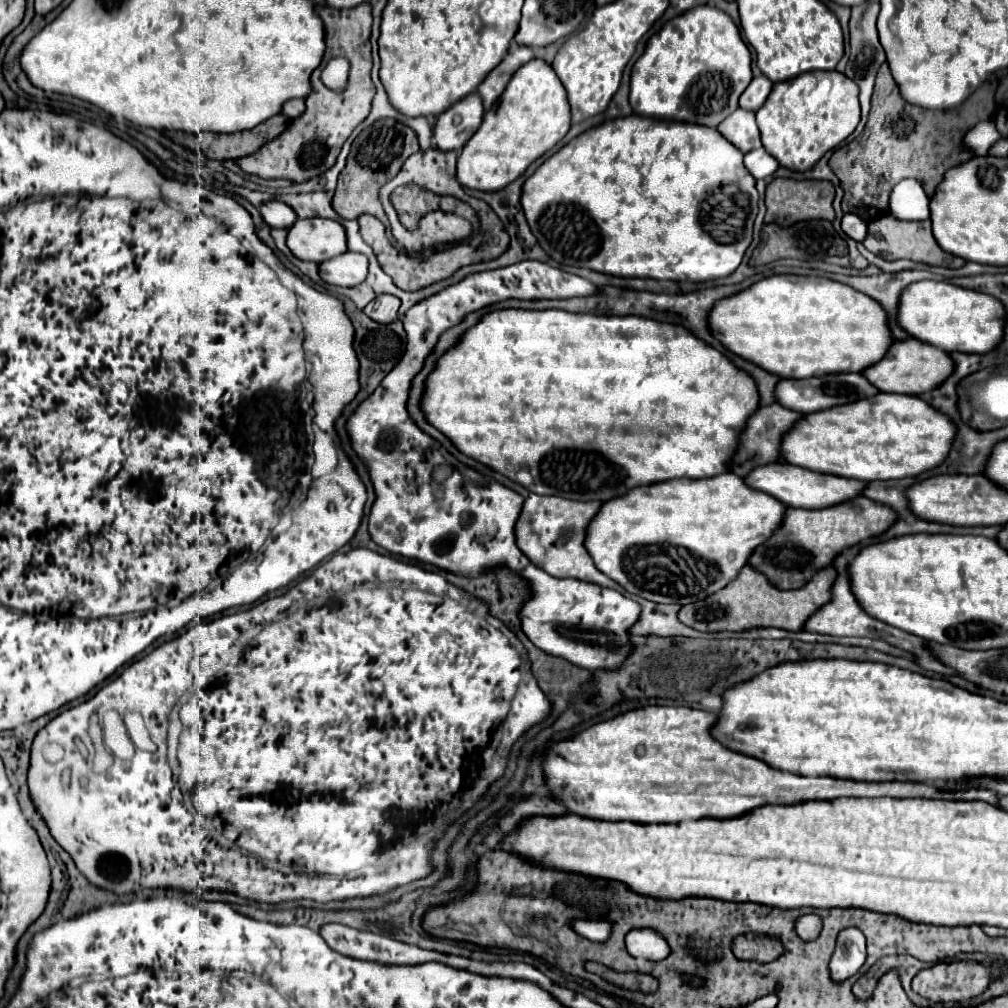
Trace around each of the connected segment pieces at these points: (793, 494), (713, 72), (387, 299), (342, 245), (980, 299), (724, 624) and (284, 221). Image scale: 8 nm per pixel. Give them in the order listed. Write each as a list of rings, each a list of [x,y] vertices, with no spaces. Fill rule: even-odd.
[[[771,462],[759,468],[753,468],[743,482],[759,492],[765,492],[773,498],[777,498],[785,506],[799,506],[799,508],[819,508],[819,506],[831,506],[835,502],[843,502],[847,498],[859,496],[865,488],[865,482],[855,482],[849,478],[839,478],[833,474],[819,474],[801,466],[785,464],[785,462]]]
[[[697,6],[681,16],[669,20],[657,34],[647,42],[643,56],[631,70],[631,108],[641,116],[659,116],[667,120],[691,122],[701,126],[719,126],[729,114],[739,108],[739,96],[751,82],[751,52],[745,46],[735,22],[719,8]]]
[[[381,294],[379,298],[371,300],[367,306],[365,306],[365,314],[379,322],[379,324],[391,324],[397,320],[397,310],[399,310],[399,298],[397,296],[391,296],[391,294]]]
[[[327,218],[297,220],[287,232],[287,248],[299,258],[321,264],[327,258],[347,250],[345,230],[339,222]]]
[[[921,280],[907,286],[899,298],[897,310],[897,322],[909,336],[945,352],[989,352],[1001,342],[1003,320],[1005,308],[999,300],[981,292],[935,280]]]
[[[745,566],[743,572],[737,574],[723,590],[711,594],[709,598],[681,606],[679,620],[695,630],[701,632],[719,632],[719,630],[747,630],[757,626],[773,626],[783,630],[803,630],[805,620],[831,598],[831,584],[835,580],[833,568],[821,568],[813,574],[813,578],[799,590],[779,590],[767,582],[767,578],[755,572],[751,566]],[[815,588],[817,588],[817,606],[815,606]]]
[[[269,200],[269,202],[261,204],[259,212],[261,212],[265,224],[269,224],[271,228],[289,228],[297,220],[295,212],[279,200]]]

